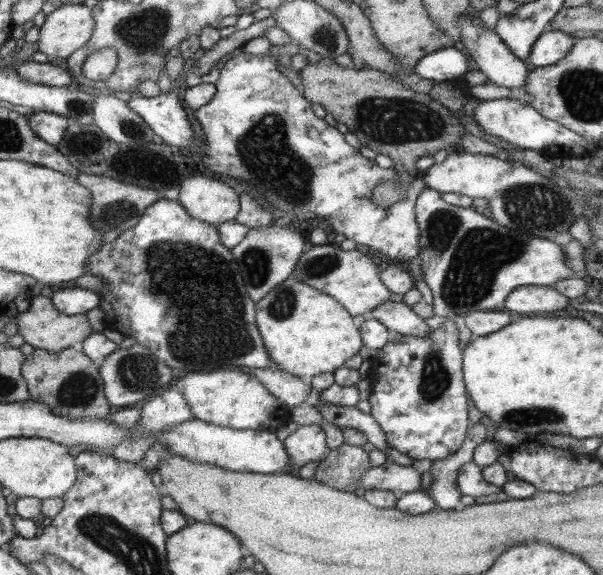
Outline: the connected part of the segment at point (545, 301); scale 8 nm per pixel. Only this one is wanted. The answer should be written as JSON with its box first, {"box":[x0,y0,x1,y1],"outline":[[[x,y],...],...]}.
{"box":[504,286,570,315],"outline":[[[519,286],[505,300],[504,307],[521,313],[521,315],[537,315],[565,309],[570,300],[552,286]]]}

